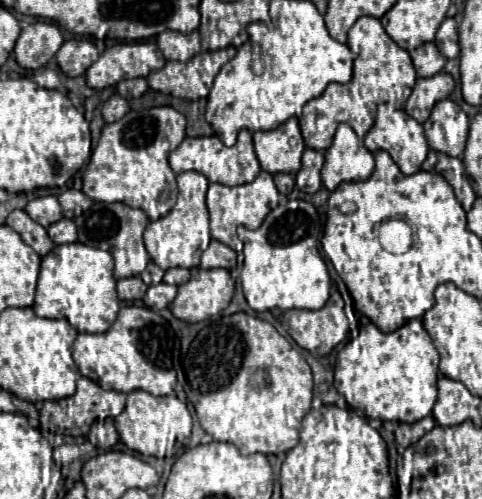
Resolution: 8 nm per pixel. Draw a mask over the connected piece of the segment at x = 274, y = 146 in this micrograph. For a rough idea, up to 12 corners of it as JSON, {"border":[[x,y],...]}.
{"border":[[298,118],[254,132],[264,172],[296,174],[306,150]]}

